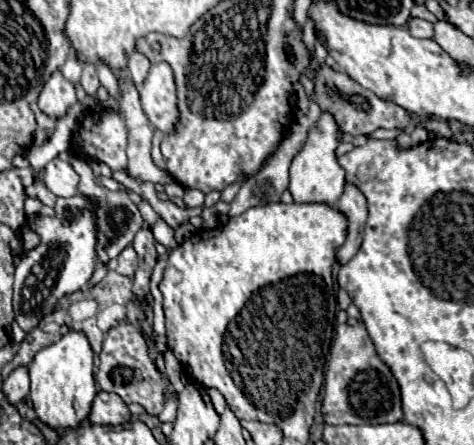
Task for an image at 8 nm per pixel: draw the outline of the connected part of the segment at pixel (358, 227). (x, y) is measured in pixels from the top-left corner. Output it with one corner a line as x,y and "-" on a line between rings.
346,183
344,193
338,201
338,209
342,213
346,213
348,217
348,239
344,243
344,247
340,247
338,251
338,261
346,263
348,259
352,259
356,255
356,251
360,249
362,243
362,235
364,235
364,227
366,227
366,219
368,219
368,207
366,207
366,197
364,193
352,185

